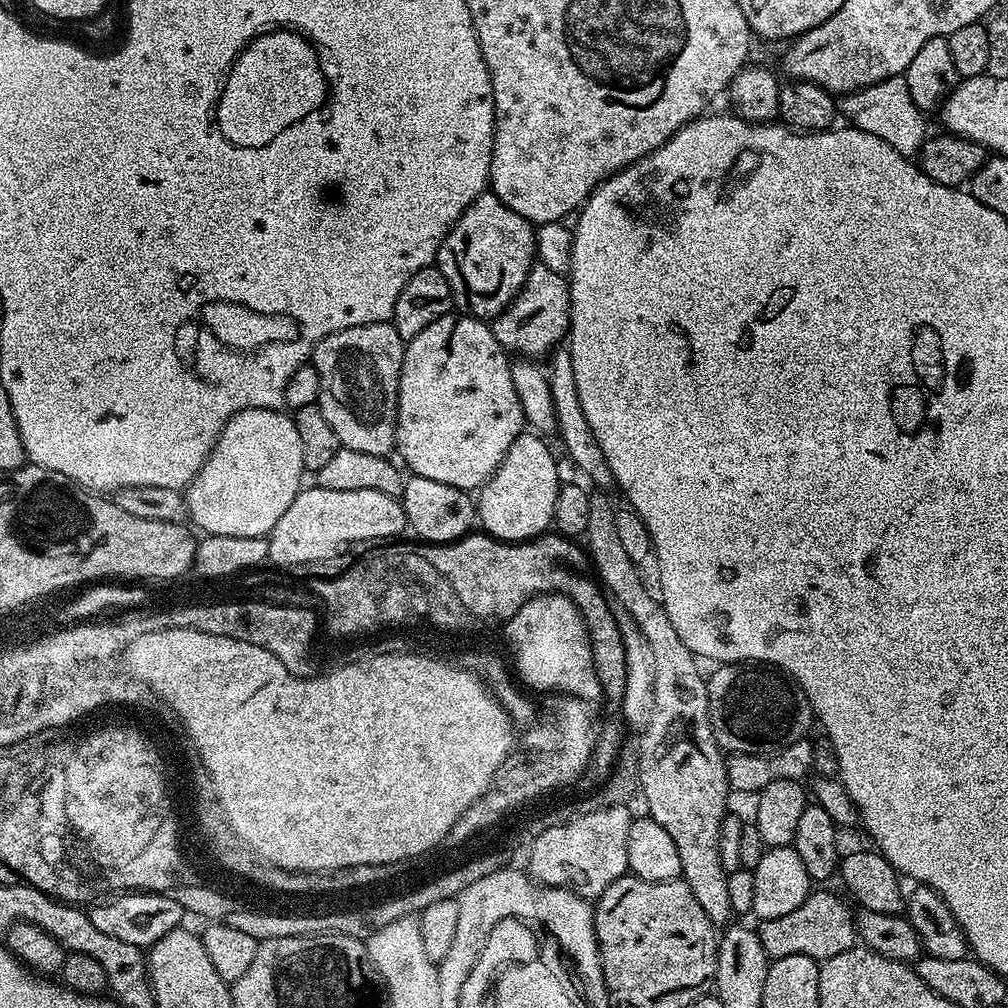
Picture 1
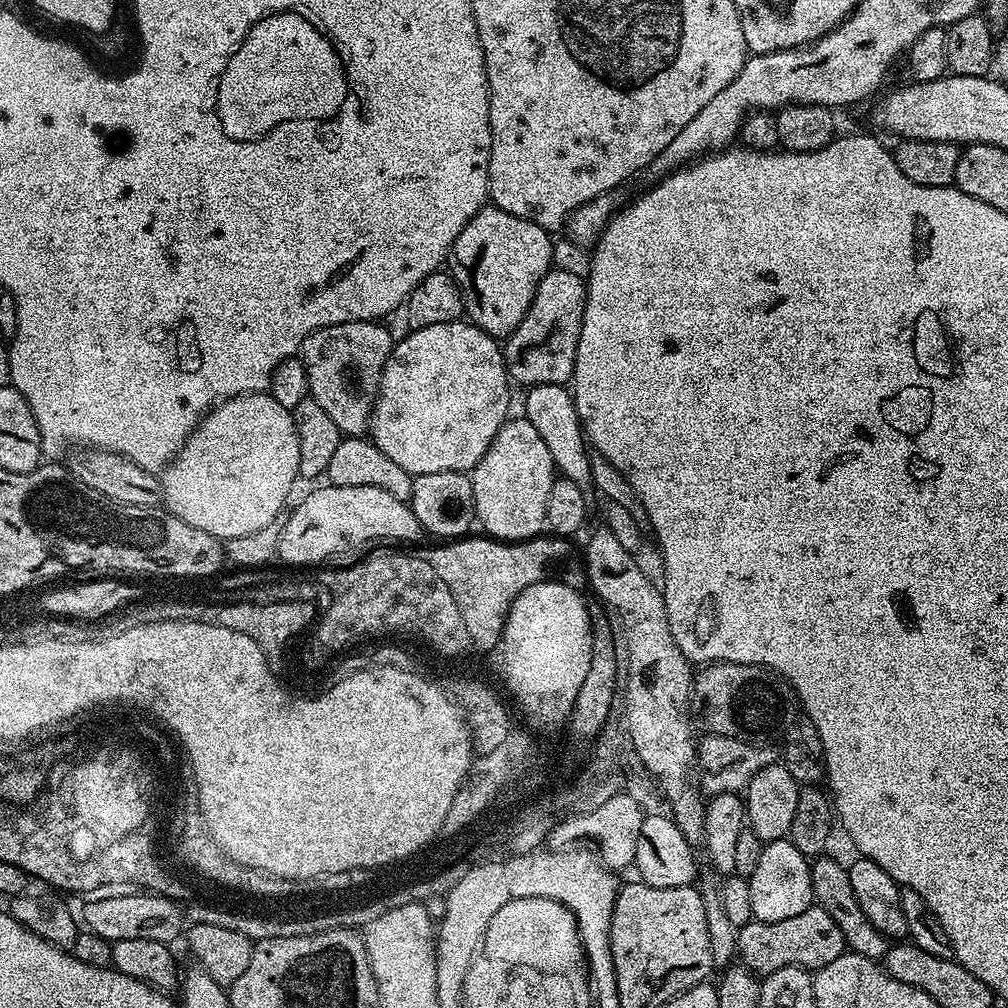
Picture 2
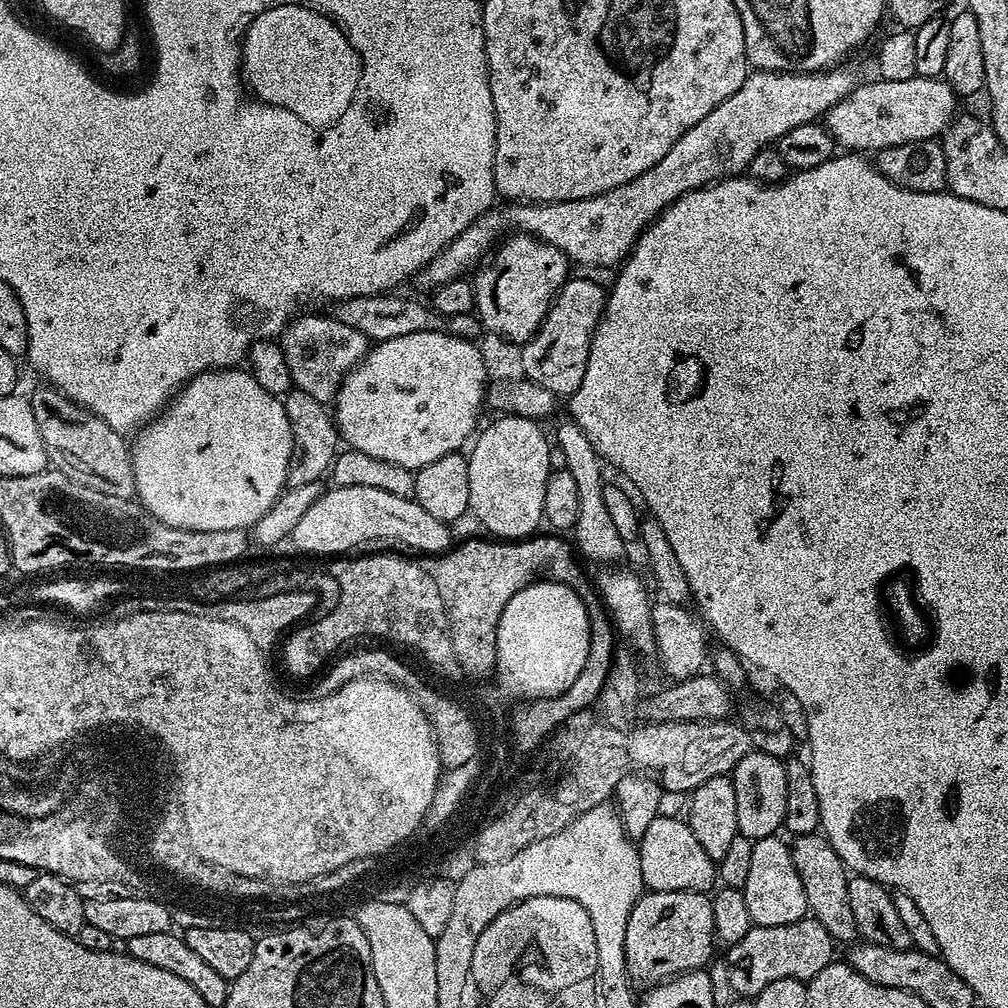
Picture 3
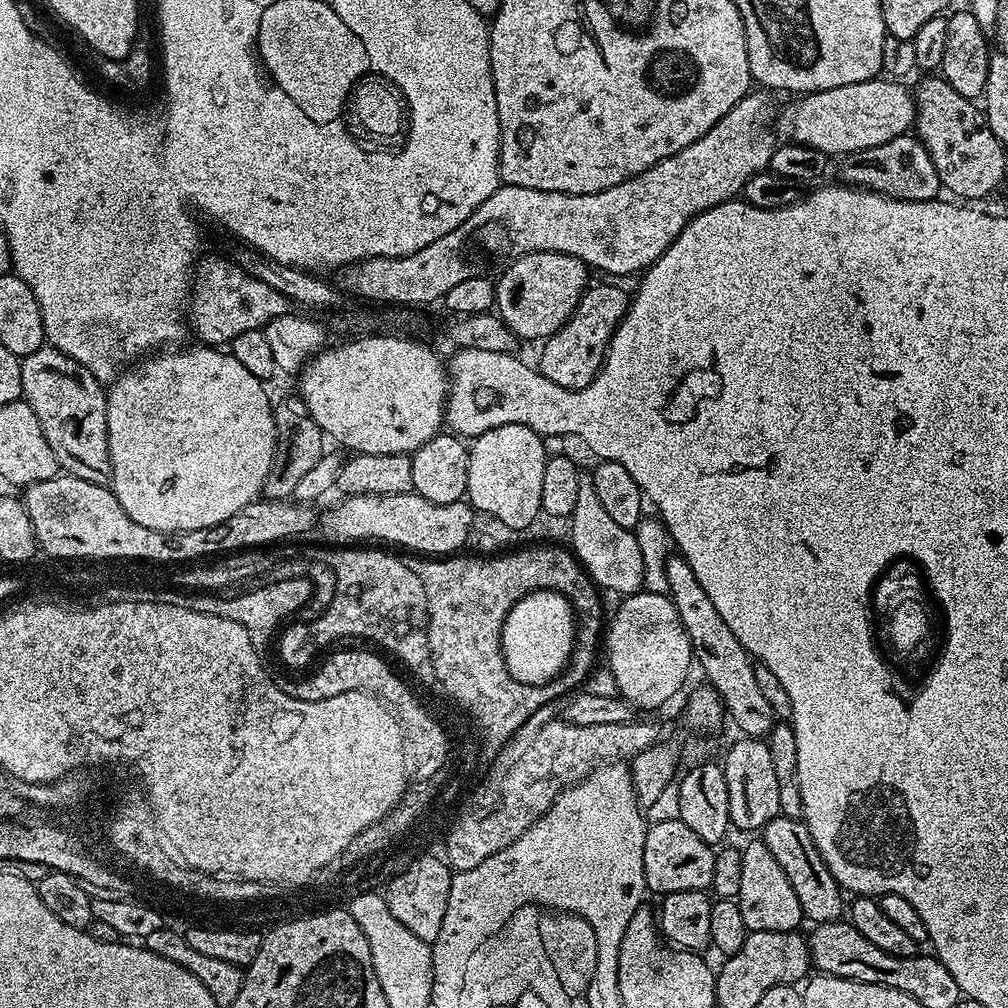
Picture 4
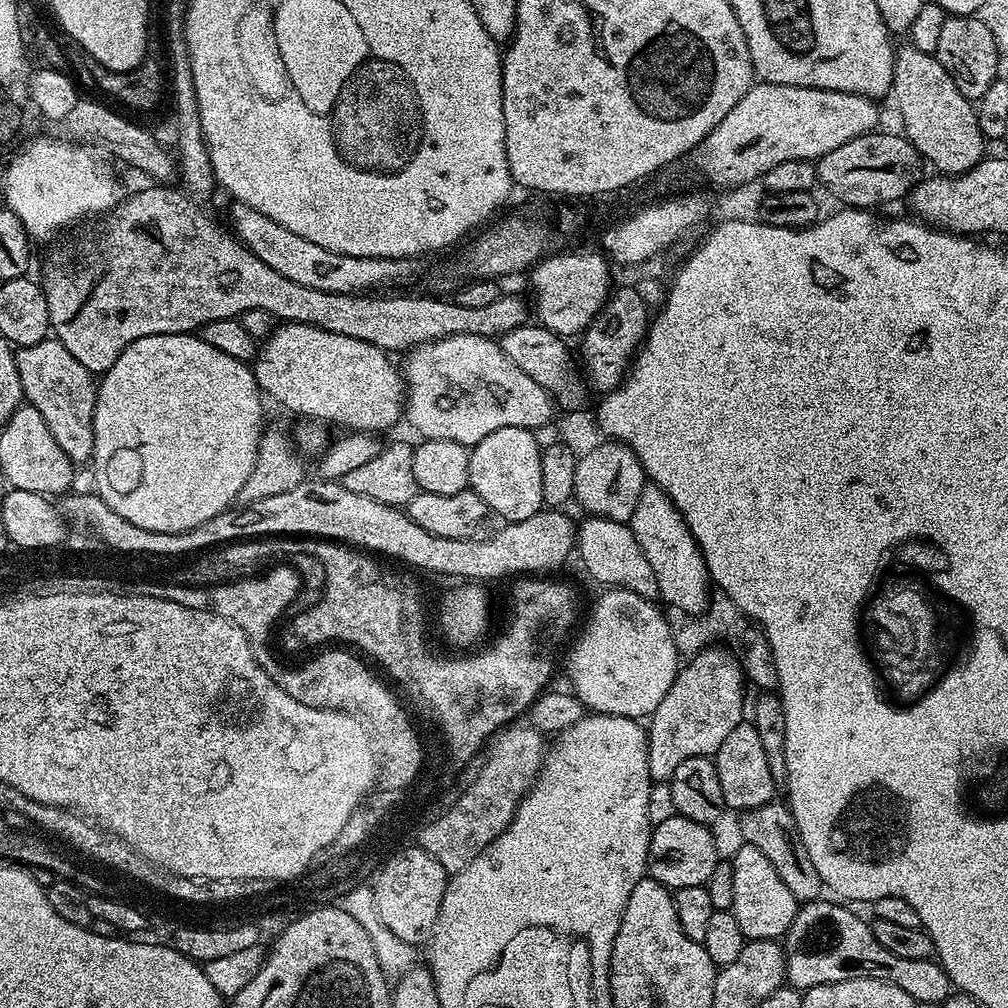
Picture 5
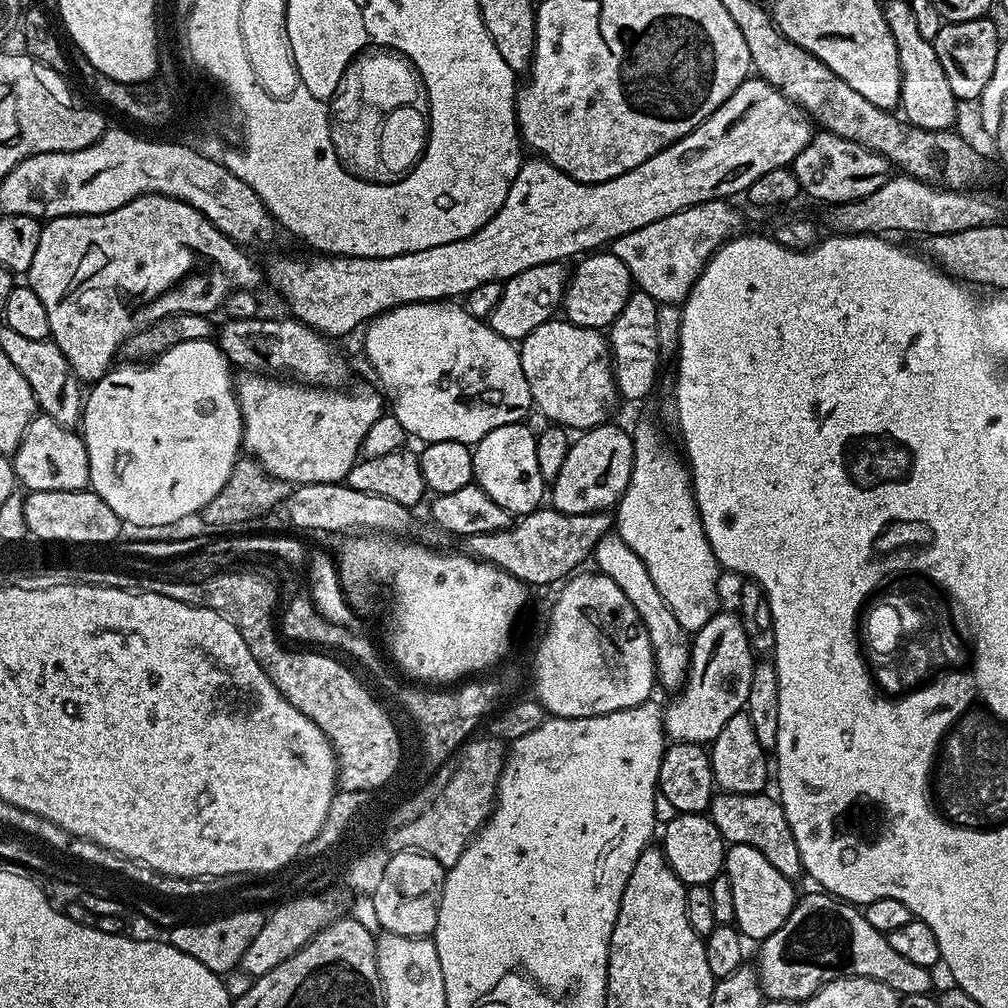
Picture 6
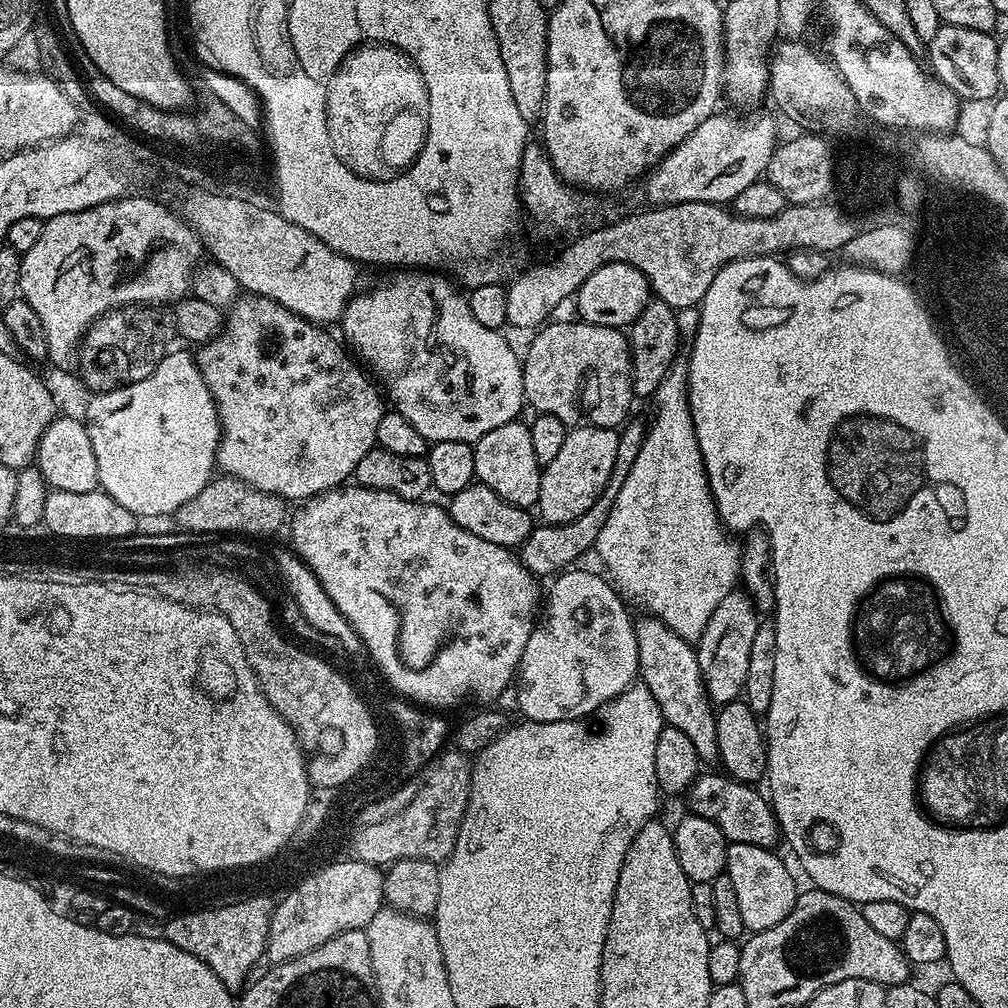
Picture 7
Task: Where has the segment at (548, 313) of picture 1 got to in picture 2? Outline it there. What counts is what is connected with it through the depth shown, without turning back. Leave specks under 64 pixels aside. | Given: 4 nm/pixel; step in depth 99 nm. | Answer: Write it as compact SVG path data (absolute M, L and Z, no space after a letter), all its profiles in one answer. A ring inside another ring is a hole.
M555 266L548 269L542 282L538 282L538 290L534 294L534 302L530 302L530 310L526 310L526 318L518 322L518 326L502 344L504 363L508 366L509 377L515 383L517 380L523 386L567 385L571 381L576 365L587 289L585 277L570 274L569 271Z

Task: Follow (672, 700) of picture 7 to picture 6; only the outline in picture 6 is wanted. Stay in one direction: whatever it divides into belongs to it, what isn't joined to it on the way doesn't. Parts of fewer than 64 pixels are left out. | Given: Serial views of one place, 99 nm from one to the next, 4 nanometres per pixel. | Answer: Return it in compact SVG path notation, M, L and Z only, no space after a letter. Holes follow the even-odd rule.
M615 534L603 536L598 542L594 553L598 572L618 584L619 589L629 598L630 603L637 612L637 618L645 627L653 648L653 662L656 668L656 679L659 687L680 690L684 687L684 679L688 676L688 663L692 657L689 633L674 618L674 610L666 606L666 598L658 594L658 586L650 579L650 572L636 554L622 542L622 538Z

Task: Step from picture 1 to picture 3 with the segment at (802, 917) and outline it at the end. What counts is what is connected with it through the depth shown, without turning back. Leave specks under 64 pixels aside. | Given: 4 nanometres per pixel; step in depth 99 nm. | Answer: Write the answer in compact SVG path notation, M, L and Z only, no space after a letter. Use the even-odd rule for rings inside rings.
M805 918L786 926L754 926L742 942L727 949L726 959L730 970L730 986L740 998L755 998L770 982L778 978L809 981L830 963L833 963L834 941L822 922Z

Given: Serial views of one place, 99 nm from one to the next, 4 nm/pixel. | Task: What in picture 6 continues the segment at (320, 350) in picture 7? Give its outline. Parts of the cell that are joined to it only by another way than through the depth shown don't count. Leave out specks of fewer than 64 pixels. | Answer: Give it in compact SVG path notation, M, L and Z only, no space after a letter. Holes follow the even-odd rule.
M244 374L241 376L244 377L241 380L239 377L235 381L234 387L236 389L236 396L240 399L240 413L242 414L242 422L244 423L243 451L250 454L251 459L256 460L262 465L271 476L279 480L285 480L293 486L317 484L318 482L339 484L347 481L349 470L355 466L357 460L361 459L360 447L362 446L362 438L366 438L370 426L374 426L374 422L378 422L378 418L385 415L386 412L385 397L375 387L372 389L368 384L358 385L353 392L343 392L343 387L340 386L309 386L299 382L293 382L288 378L277 378L272 374Z

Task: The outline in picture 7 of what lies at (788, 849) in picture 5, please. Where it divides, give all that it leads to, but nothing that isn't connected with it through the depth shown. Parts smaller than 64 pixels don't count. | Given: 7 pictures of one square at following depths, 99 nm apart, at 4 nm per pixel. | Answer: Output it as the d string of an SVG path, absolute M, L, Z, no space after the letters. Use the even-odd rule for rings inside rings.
M707 772L697 776L686 793L686 801L692 807L689 808L691 815L714 822L714 826L718 826L718 830L722 830L724 837L733 844L775 849L776 843L781 843L782 833L769 797L763 791L760 793L759 787L733 780L727 774Z

